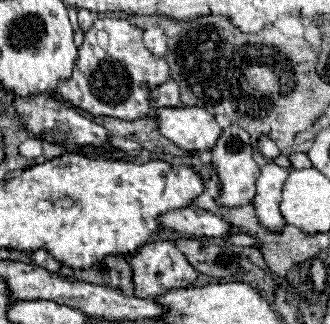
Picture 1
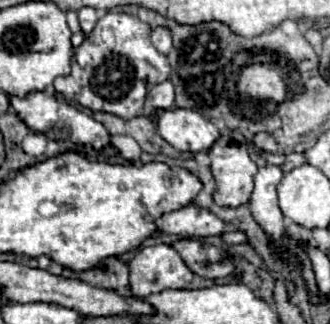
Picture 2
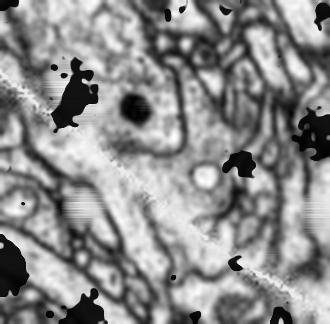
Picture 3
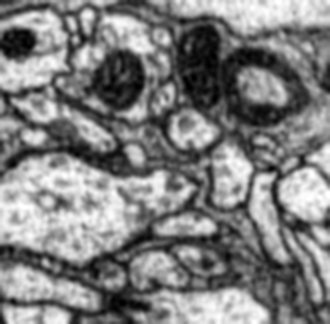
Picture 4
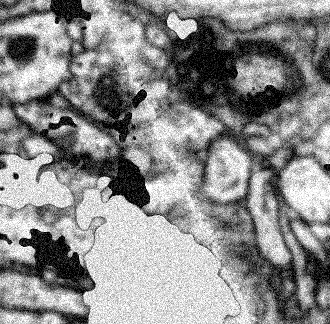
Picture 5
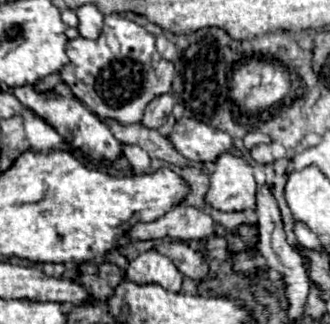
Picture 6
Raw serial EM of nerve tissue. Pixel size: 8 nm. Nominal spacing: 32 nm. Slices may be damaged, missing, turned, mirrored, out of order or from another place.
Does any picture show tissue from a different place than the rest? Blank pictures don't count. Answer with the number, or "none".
3

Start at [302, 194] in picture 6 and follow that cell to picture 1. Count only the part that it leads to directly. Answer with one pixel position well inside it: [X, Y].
[311, 201]

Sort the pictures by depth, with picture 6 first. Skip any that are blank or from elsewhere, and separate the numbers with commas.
6, 5, 4, 2, 1

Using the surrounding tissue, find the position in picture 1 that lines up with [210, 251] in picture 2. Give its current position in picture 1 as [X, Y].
[211, 251]

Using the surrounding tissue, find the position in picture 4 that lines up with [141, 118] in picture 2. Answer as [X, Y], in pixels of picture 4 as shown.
[148, 122]

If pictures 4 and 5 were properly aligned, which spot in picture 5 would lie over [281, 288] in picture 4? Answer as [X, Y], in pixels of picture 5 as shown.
[274, 282]

